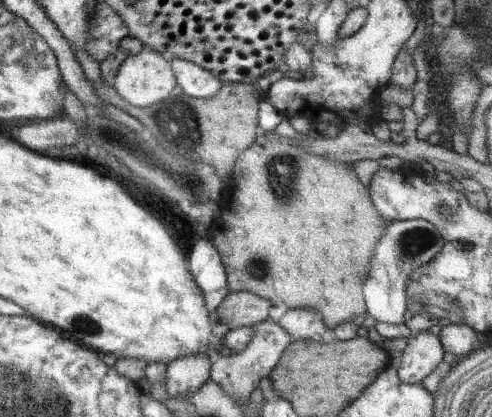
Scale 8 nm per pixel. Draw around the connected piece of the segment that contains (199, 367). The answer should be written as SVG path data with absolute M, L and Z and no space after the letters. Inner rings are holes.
M206 352L182 356L167 365L165 388L170 399L189 396L211 377L213 358Z

